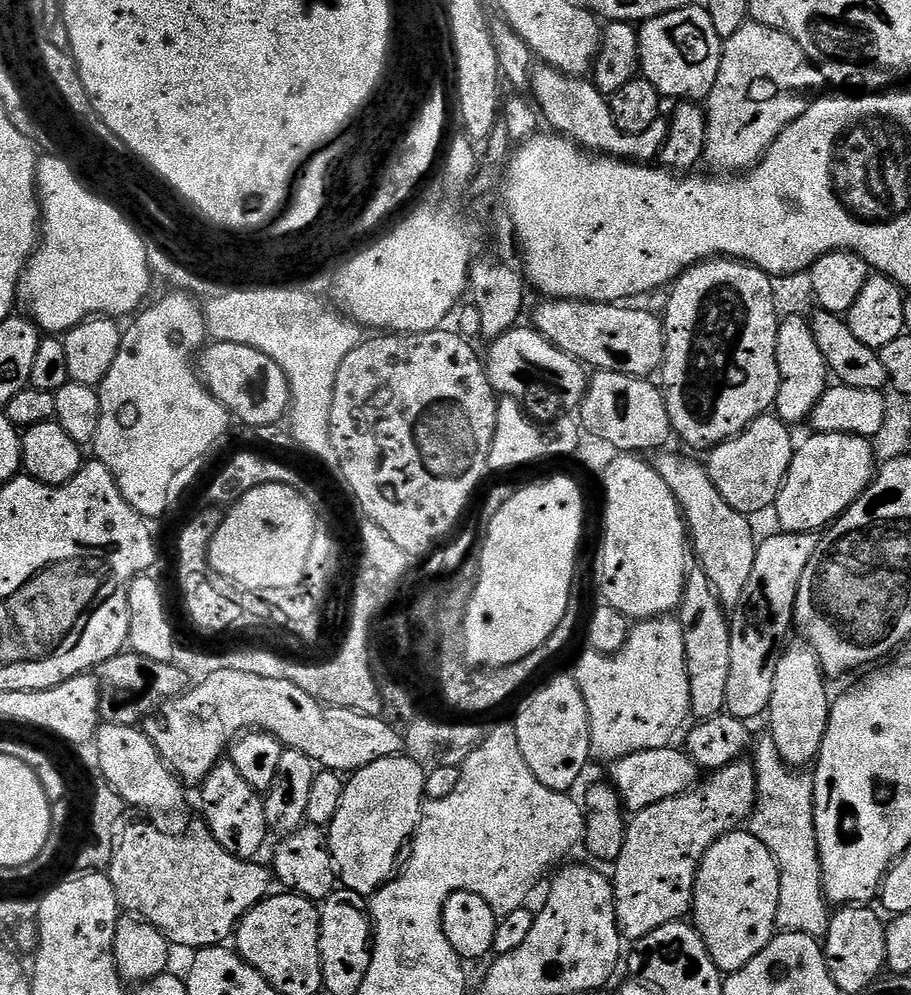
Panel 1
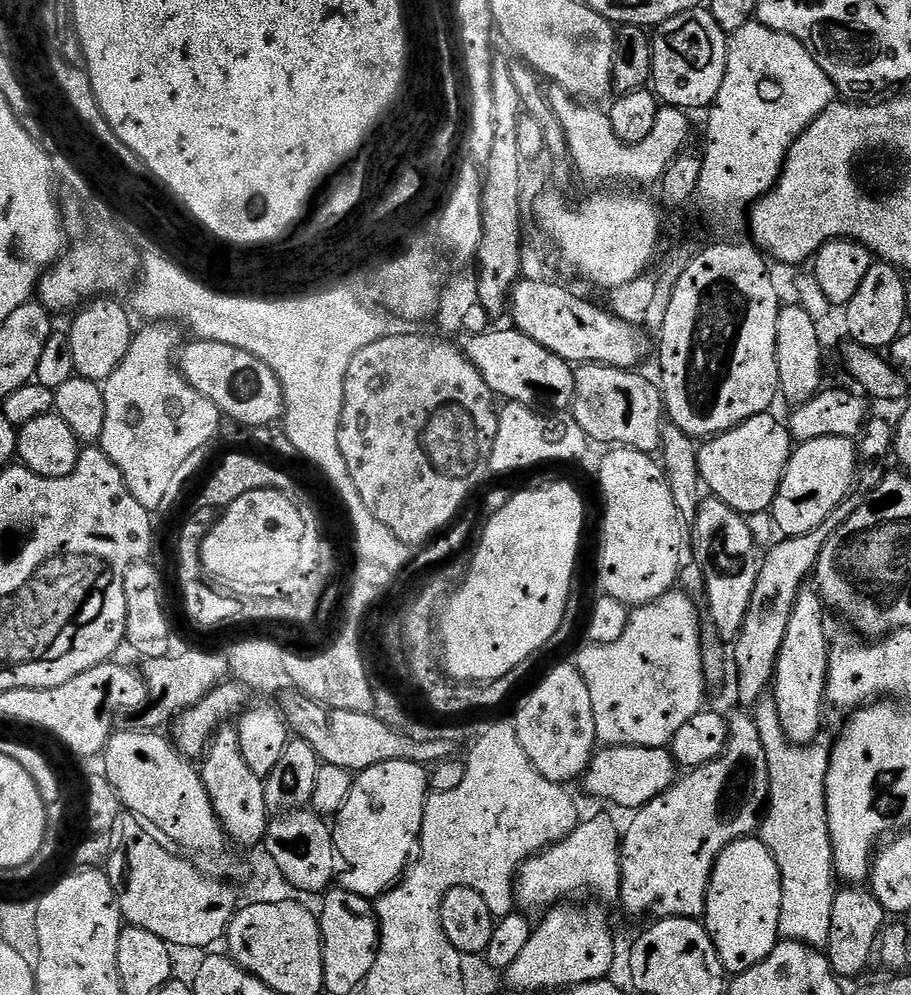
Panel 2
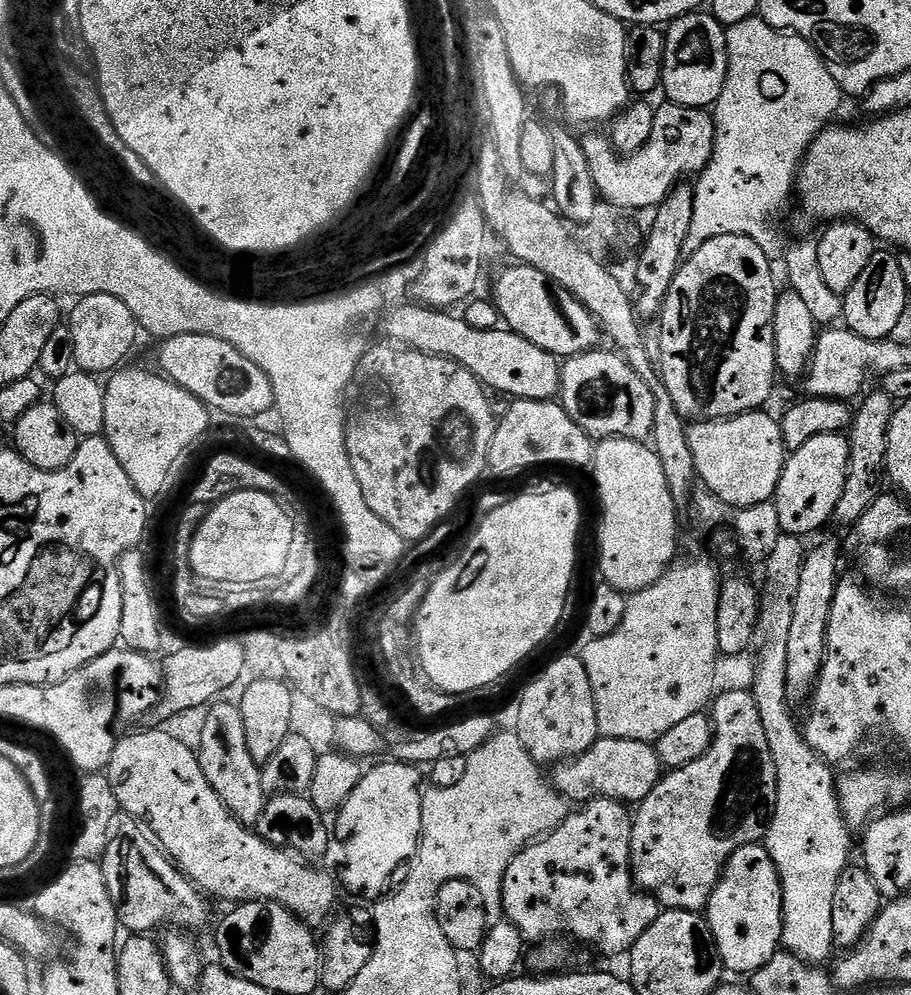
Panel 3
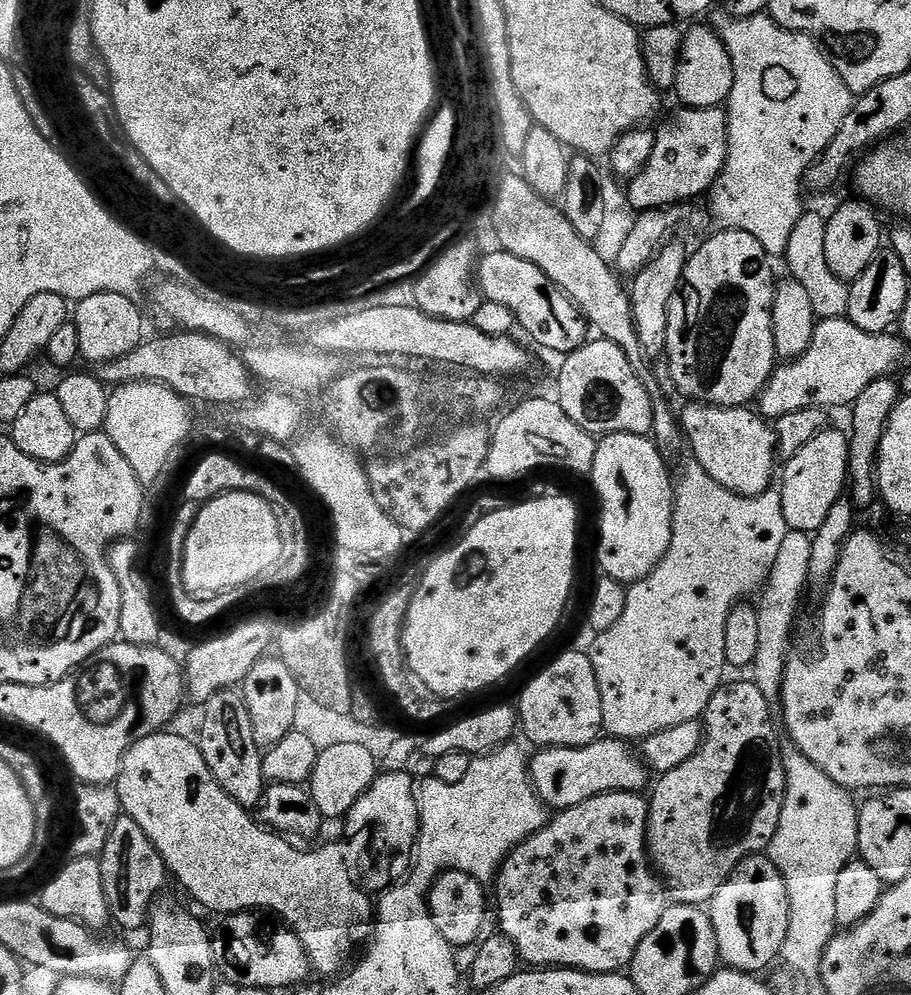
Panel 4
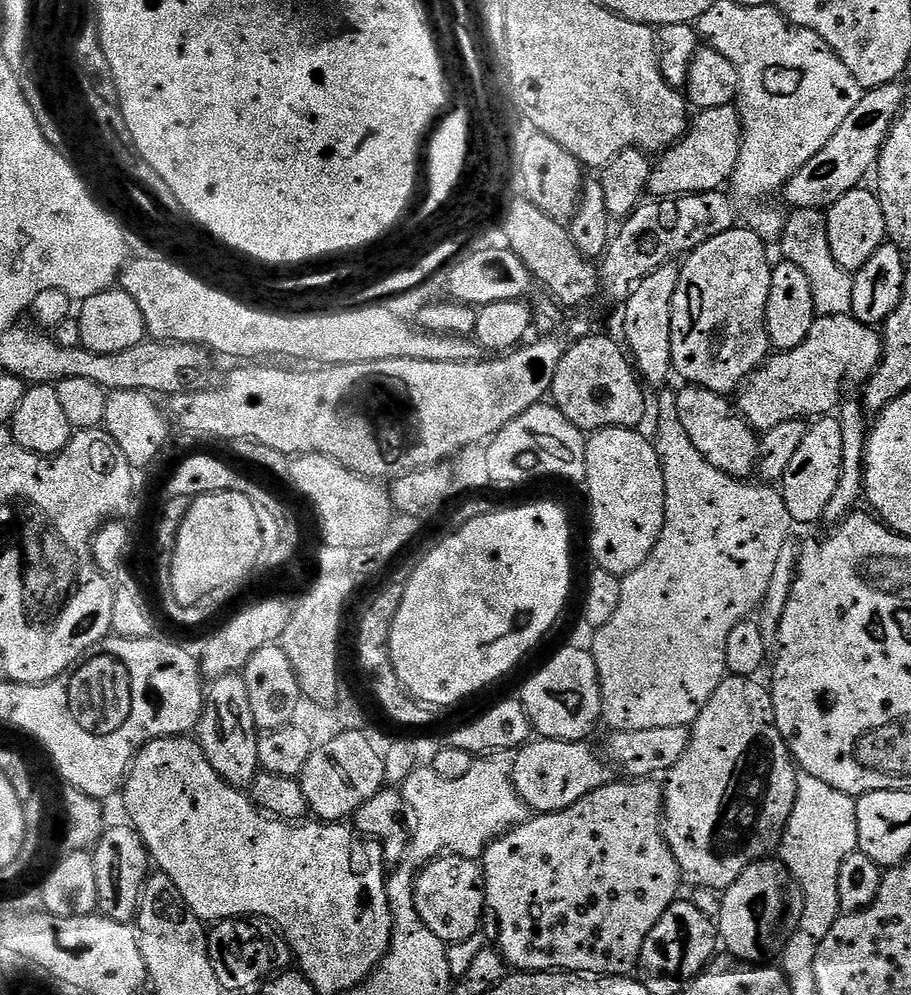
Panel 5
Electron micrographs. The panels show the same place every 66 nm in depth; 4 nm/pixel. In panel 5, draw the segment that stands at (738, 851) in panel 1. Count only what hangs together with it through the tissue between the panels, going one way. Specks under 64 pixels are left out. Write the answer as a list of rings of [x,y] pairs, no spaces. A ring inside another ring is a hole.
[[[775,859],[758,860],[747,868],[741,876],[731,884],[729,888],[723,889],[720,900],[720,916],[718,915],[718,936],[728,947],[732,956],[737,956],[737,961],[748,966],[760,966],[771,958],[779,957],[784,950],[784,941],[790,938],[792,930],[798,926],[798,918],[804,909],[804,898],[800,895],[792,875],[784,869],[784,865]]]

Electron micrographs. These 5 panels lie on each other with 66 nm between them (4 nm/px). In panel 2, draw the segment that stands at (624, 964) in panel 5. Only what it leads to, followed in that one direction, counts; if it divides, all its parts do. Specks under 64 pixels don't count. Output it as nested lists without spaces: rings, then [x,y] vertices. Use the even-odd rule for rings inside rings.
[[[592,816],[581,819],[569,836],[562,838],[557,844],[529,858],[520,867],[516,875],[516,899],[519,907],[533,908],[537,914],[567,901],[576,898],[585,888],[589,897],[597,901],[620,899],[620,846],[621,833],[616,832],[616,824],[608,816]]]

